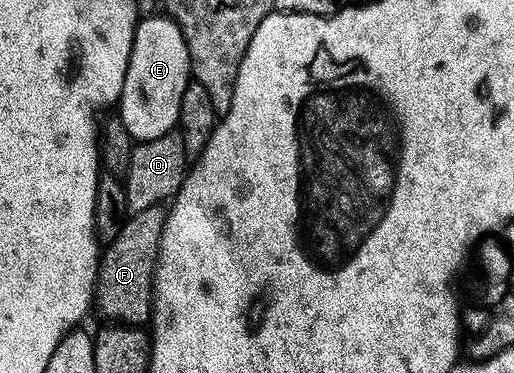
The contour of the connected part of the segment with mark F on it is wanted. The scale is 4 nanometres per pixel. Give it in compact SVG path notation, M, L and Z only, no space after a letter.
M163 205L145 207L145 211L130 214L124 221L121 231L109 242L106 242L99 258L99 270L95 276L94 308L111 323L143 327L151 319L151 299L155 291L155 264L159 258L161 235L167 222L167 209Z

